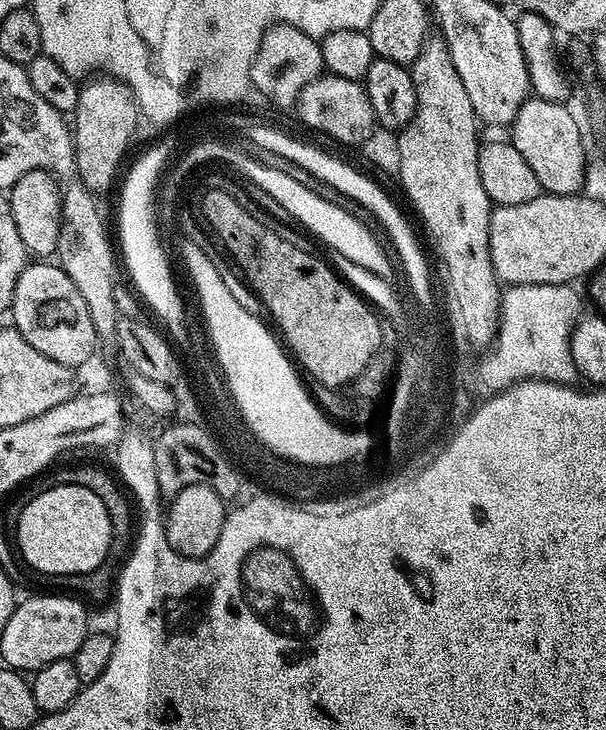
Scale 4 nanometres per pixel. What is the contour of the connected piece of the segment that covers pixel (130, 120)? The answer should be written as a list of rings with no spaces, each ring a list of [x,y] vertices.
[[[107,74],[89,79],[78,94],[78,106],[71,125],[72,146],[76,150],[76,175],[92,194],[104,192],[118,180],[116,171],[124,160],[124,151],[136,132],[138,109],[132,91],[118,79]]]

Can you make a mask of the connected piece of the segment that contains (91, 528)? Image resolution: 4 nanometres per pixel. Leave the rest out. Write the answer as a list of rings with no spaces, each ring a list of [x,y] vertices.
[[[77,484],[54,486],[34,498],[29,504],[20,508],[20,517],[16,520],[16,541],[20,547],[20,559],[28,564],[39,575],[64,574],[76,575],[92,571],[100,566],[104,557],[108,555],[108,548],[112,545],[112,527],[110,514],[106,514],[106,506],[94,490]]]

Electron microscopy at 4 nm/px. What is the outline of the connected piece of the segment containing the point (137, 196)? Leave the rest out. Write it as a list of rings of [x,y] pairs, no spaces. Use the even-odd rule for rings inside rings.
[[[154,141],[147,145],[147,150],[140,153],[131,164],[125,178],[121,179],[118,198],[118,238],[116,237],[122,264],[128,270],[132,281],[131,285],[135,293],[143,300],[143,303],[160,318],[164,323],[163,329],[173,341],[181,341],[180,332],[187,331],[184,321],[184,304],[179,294],[178,284],[170,284],[168,270],[164,264],[164,258],[160,254],[160,248],[156,244],[156,236],[152,230],[152,214],[150,214],[150,200],[152,200],[152,186],[154,178],[160,172],[160,166],[164,158],[168,156],[170,146],[162,144],[157,146]]]

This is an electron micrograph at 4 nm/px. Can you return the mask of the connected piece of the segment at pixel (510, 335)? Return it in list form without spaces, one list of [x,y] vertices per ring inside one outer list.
[[[571,283],[566,284],[514,284],[511,285],[512,294],[510,296],[504,296],[508,299],[506,302],[506,308],[508,308],[508,316],[506,316],[506,322],[500,322],[500,325],[504,327],[502,332],[496,332],[496,338],[494,343],[487,349],[488,352],[485,356],[479,357],[478,364],[484,368],[484,380],[488,380],[488,384],[493,390],[501,392],[508,388],[513,382],[518,380],[550,380],[555,384],[567,384],[571,385],[573,381],[577,379],[576,367],[574,366],[574,358],[570,358],[570,334],[572,333],[572,327],[576,325],[578,317],[581,315],[582,309],[580,309],[580,296],[575,292]]]

